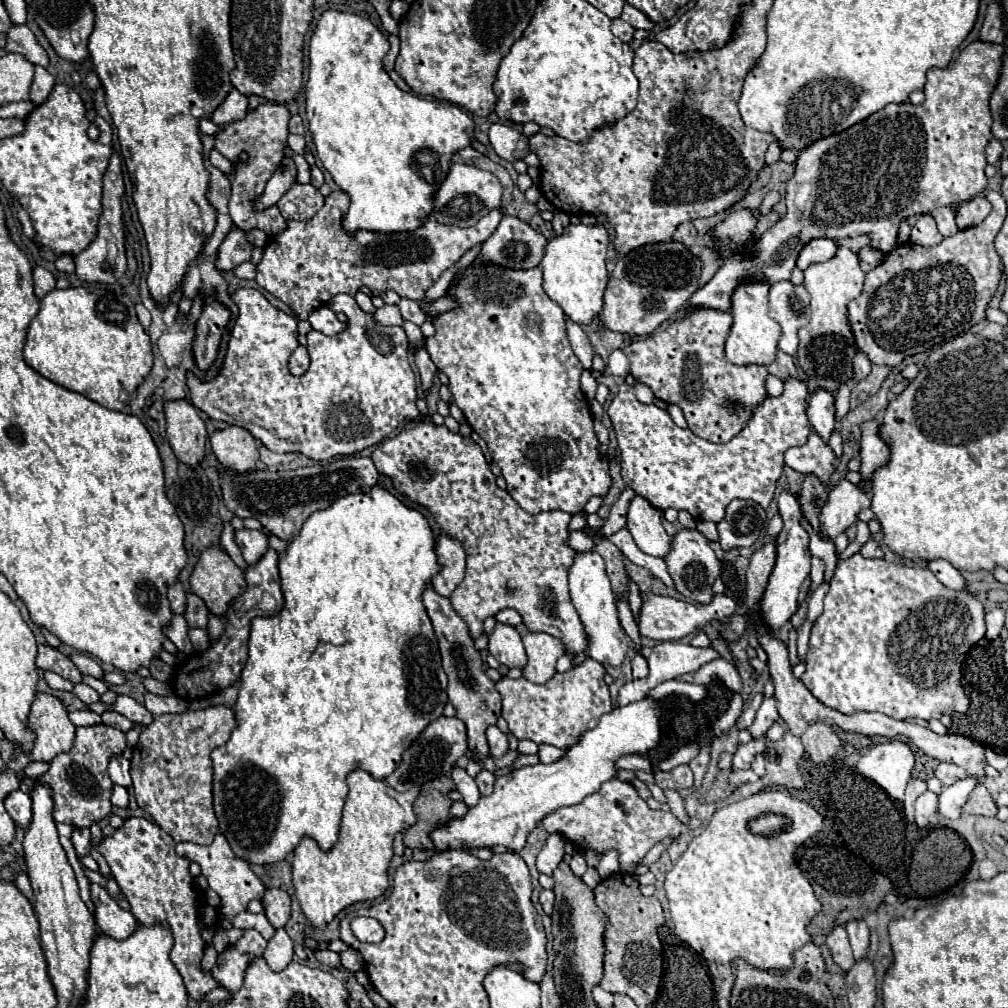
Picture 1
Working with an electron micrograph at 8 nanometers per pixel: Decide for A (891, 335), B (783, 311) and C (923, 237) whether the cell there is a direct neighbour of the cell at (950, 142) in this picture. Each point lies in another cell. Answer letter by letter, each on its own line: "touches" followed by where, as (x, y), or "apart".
A: touches (953, 235)
B: touches (779, 281)
C: touches (935, 224)

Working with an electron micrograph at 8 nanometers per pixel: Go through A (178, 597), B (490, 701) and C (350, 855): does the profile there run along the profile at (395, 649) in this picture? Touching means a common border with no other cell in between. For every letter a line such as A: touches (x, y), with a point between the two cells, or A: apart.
A: apart
B: touches (437, 641)
C: touches (341, 813)

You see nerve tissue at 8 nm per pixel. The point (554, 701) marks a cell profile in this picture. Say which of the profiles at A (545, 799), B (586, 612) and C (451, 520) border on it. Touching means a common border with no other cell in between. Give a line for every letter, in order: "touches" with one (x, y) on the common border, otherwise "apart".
A: touches (588, 729)
B: touches (596, 661)
C: touches (580, 663)

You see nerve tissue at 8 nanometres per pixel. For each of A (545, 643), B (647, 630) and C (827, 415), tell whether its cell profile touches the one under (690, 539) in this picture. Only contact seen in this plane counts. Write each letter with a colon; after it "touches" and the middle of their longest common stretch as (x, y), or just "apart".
A: apart
B: touches (708, 601)
C: apart

